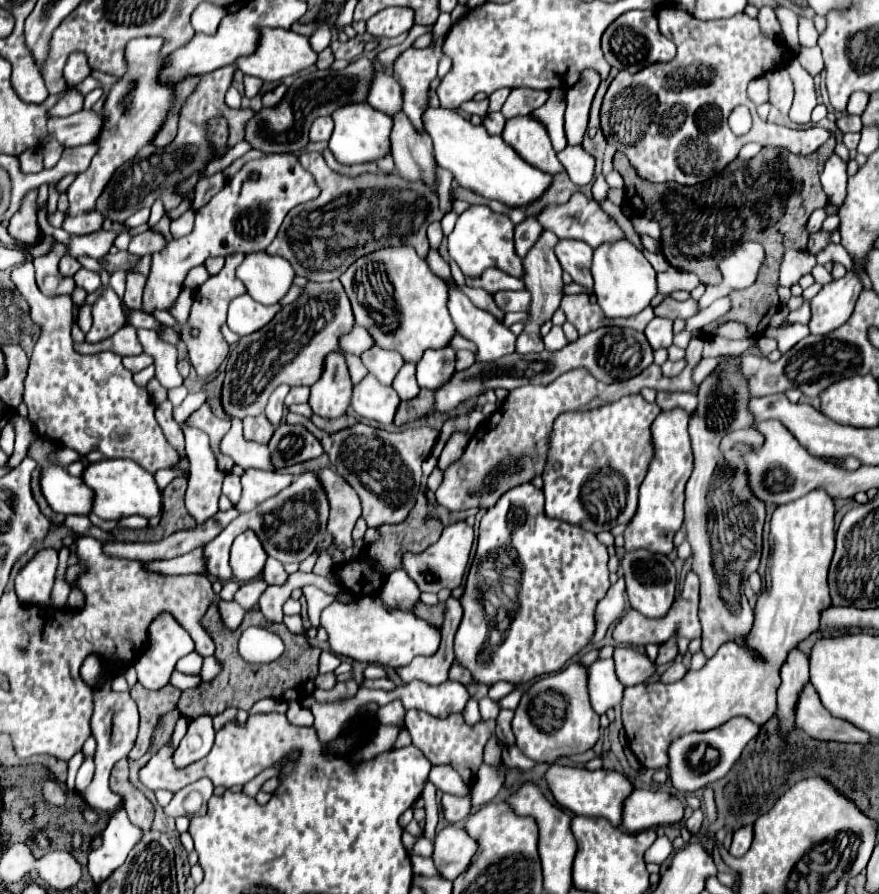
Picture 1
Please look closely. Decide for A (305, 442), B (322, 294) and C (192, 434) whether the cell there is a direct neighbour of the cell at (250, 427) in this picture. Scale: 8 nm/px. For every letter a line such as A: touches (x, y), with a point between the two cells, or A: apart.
A: touches (271, 435)
B: touches (252, 416)
C: apart

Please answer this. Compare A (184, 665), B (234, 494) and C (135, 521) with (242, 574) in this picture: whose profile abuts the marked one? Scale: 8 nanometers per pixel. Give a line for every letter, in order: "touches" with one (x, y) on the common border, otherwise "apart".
A: apart
B: apart
C: apart

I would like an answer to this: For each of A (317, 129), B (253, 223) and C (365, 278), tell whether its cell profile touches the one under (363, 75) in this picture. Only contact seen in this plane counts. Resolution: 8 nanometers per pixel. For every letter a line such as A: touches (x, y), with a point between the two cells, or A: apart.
A: touches (312, 122)
B: touches (279, 151)
C: apart

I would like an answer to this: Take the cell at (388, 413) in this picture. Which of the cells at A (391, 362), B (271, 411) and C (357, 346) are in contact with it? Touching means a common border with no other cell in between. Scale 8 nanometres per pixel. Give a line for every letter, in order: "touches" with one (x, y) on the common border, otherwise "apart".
A: touches (378, 380)
B: apart
C: apart

